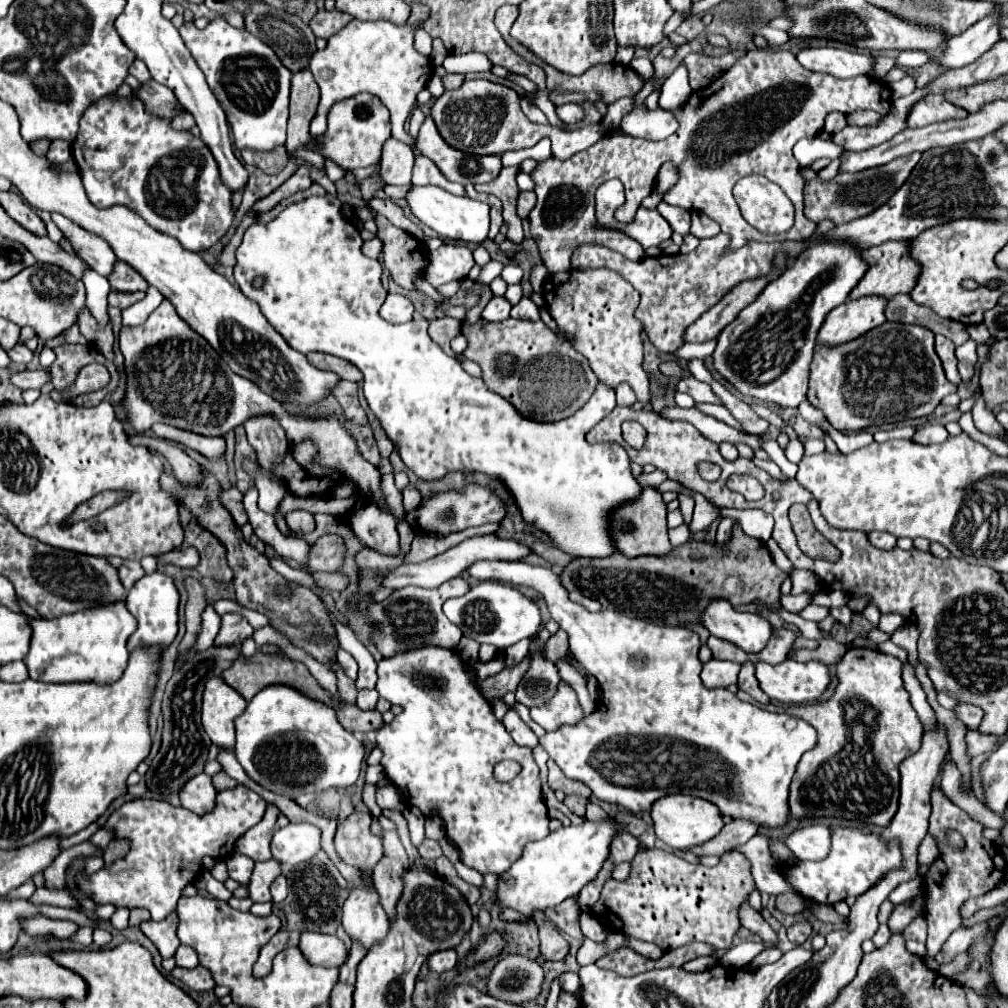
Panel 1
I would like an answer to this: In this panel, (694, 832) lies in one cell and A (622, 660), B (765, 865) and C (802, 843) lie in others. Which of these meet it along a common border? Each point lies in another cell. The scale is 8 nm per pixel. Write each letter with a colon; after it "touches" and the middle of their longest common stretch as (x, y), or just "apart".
A: touches (690, 795)
B: apart
C: apart

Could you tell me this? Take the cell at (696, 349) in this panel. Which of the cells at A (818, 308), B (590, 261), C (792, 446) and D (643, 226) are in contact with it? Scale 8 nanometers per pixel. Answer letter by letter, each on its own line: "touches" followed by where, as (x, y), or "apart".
A: touches (715, 346)
B: touches (678, 348)
C: apart
D: apart

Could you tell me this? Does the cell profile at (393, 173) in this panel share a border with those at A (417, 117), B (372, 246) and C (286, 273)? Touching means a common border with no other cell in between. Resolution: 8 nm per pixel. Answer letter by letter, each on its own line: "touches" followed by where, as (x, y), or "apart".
A: touches (412, 151)
B: apart
C: apart

